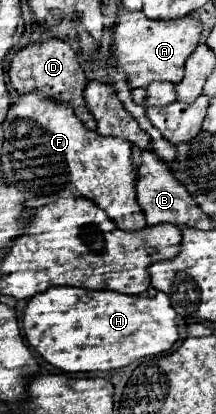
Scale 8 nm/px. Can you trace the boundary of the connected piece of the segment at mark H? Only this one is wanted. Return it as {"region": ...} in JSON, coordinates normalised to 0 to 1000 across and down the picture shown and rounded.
{"region":[[[241,691],[130,725],[102,783],[130,831],[213,874],[296,899],[537,894],[657,860],[759,855],[824,821],[815,754],[750,705],[694,720],[509,700]]]}

